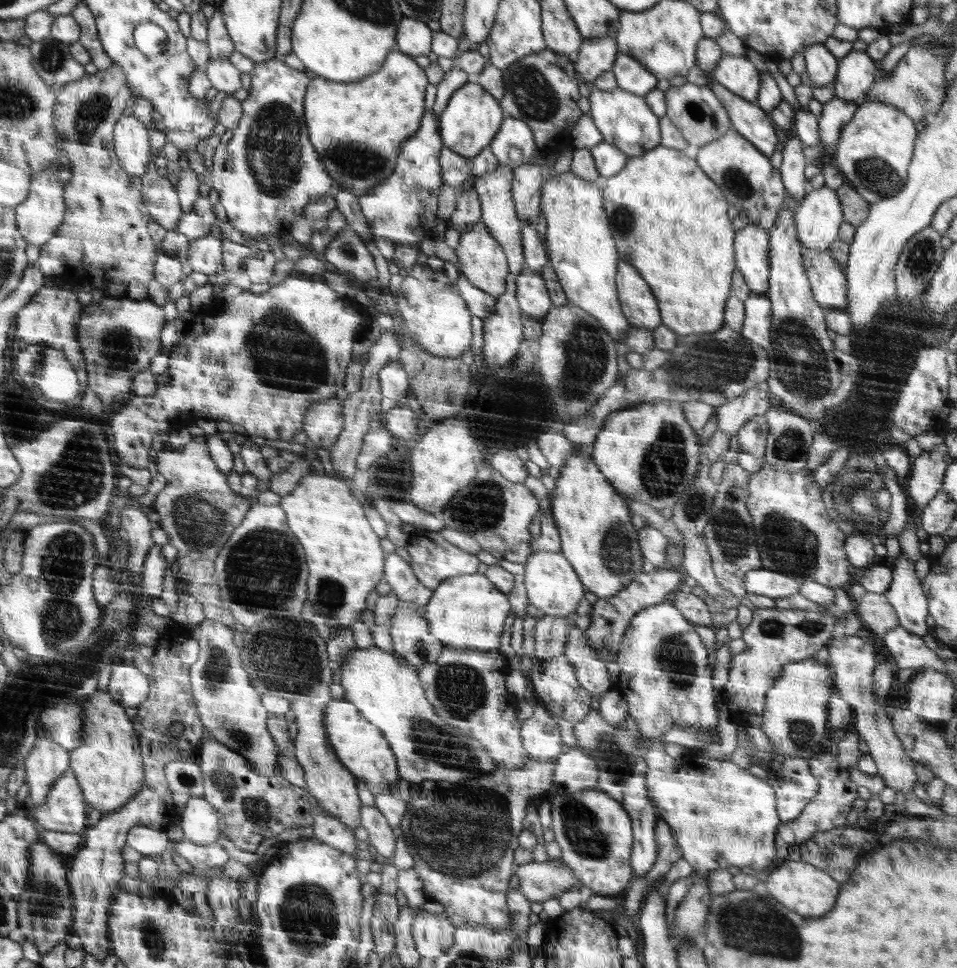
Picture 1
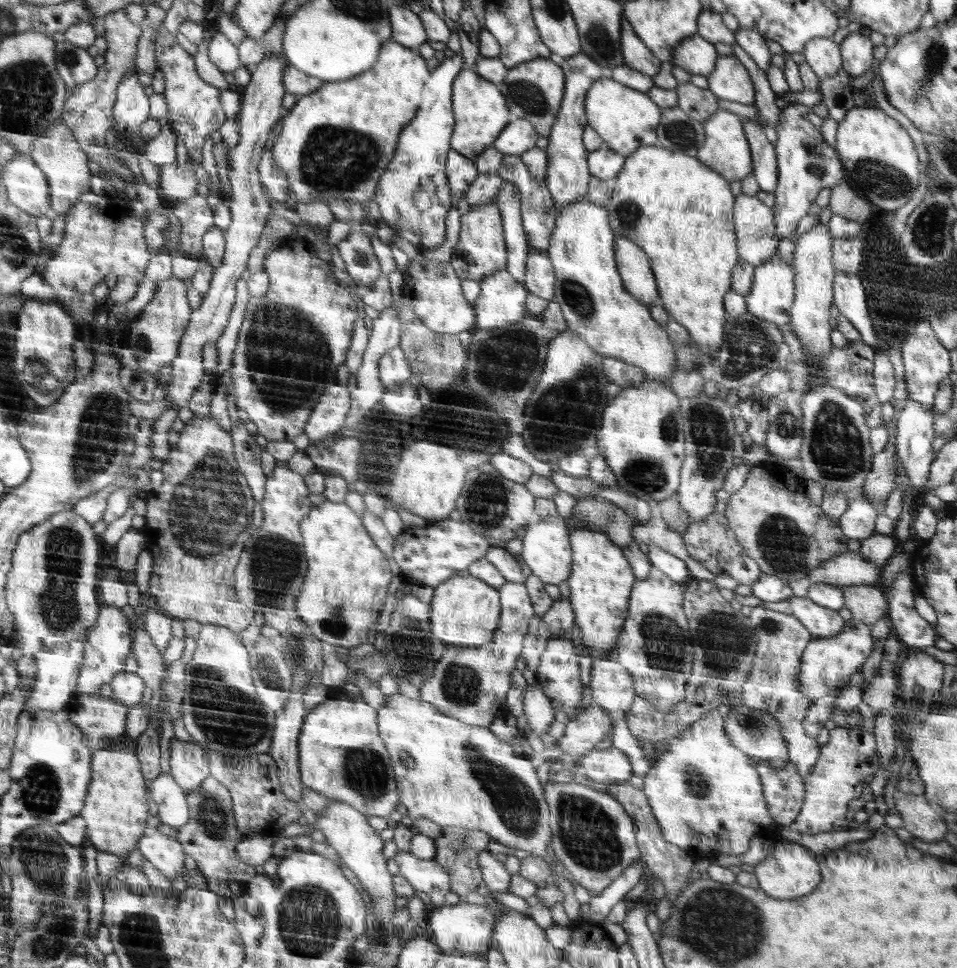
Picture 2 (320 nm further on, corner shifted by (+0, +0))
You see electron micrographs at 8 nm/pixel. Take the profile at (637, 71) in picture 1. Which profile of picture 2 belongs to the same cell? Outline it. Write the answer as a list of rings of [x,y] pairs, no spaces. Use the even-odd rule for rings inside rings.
[[[627,20],[622,22],[621,49],[625,64],[638,70],[649,78],[661,71],[661,60],[654,56],[648,45],[634,32],[633,25]]]

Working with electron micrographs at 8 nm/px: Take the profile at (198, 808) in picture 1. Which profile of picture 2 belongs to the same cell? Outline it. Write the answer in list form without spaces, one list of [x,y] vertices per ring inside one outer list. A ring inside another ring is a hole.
[[[172,739],[170,742],[170,774],[184,794],[200,788],[209,775],[208,753],[196,743]]]

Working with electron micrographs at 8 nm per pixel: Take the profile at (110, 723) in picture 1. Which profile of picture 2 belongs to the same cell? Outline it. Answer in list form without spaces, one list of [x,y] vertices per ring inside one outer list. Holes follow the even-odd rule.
[[[125,739],[117,748],[94,751],[92,783],[89,797],[82,807],[81,818],[89,825],[88,834],[91,844],[98,852],[110,853],[120,857],[127,867],[126,860],[144,837],[146,818],[148,818],[148,798],[146,782],[140,772],[140,759],[134,756],[132,744],[124,746]]]

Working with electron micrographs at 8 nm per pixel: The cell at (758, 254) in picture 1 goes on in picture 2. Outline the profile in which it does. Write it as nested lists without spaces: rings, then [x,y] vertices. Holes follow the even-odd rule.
[[[742,193],[734,207],[737,224],[739,258],[754,267],[767,261],[777,250],[779,238],[775,235],[773,210],[757,197]]]

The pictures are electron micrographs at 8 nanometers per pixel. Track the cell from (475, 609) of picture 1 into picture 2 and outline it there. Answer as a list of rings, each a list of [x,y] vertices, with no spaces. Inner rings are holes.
[[[454,575],[434,587],[434,597],[429,617],[432,634],[444,644],[461,647],[479,647],[492,642],[494,630],[501,620],[498,592],[493,585],[486,584],[476,576]]]

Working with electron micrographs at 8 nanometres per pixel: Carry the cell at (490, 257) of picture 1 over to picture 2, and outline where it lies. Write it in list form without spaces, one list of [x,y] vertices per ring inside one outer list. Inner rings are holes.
[[[494,202],[487,205],[473,206],[461,216],[461,229],[456,246],[452,249],[449,263],[462,280],[484,280],[485,276],[504,270],[506,264],[506,247],[504,237],[504,221],[501,209]]]

